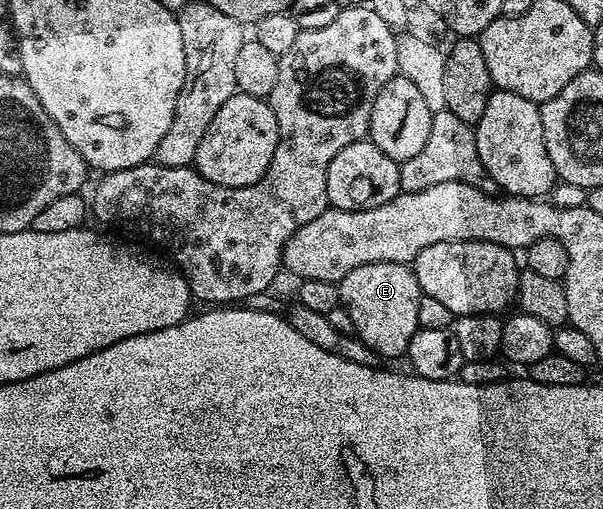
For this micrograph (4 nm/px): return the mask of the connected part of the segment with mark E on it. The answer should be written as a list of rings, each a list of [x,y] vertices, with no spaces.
[[[368,264],[351,270],[339,282],[341,307],[351,314],[353,331],[375,354],[404,357],[411,338],[417,332],[421,287],[412,267],[407,264]]]

